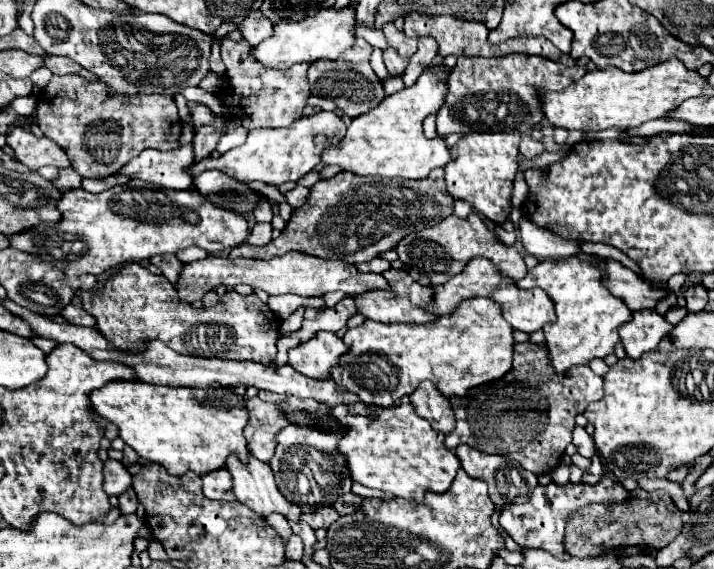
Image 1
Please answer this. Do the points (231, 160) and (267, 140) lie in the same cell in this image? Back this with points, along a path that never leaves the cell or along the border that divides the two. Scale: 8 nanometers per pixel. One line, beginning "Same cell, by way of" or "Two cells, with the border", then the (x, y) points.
Same cell, by way of (230, 159)

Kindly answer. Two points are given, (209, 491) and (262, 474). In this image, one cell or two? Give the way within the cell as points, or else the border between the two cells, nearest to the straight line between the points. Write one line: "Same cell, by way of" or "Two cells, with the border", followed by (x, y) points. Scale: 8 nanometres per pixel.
Two cells, with the border (225, 468), (230, 472), (230, 475), (232, 476), (232, 491), (234, 492), (234, 495), (236, 496), (237, 500)

